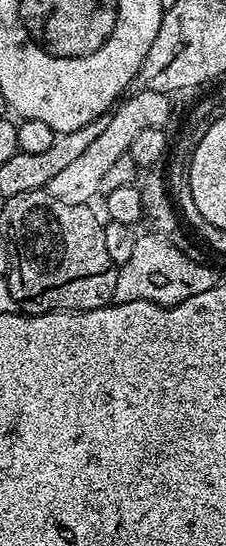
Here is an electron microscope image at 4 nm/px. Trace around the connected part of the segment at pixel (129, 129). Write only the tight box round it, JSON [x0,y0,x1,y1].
[45,88,171,204]

